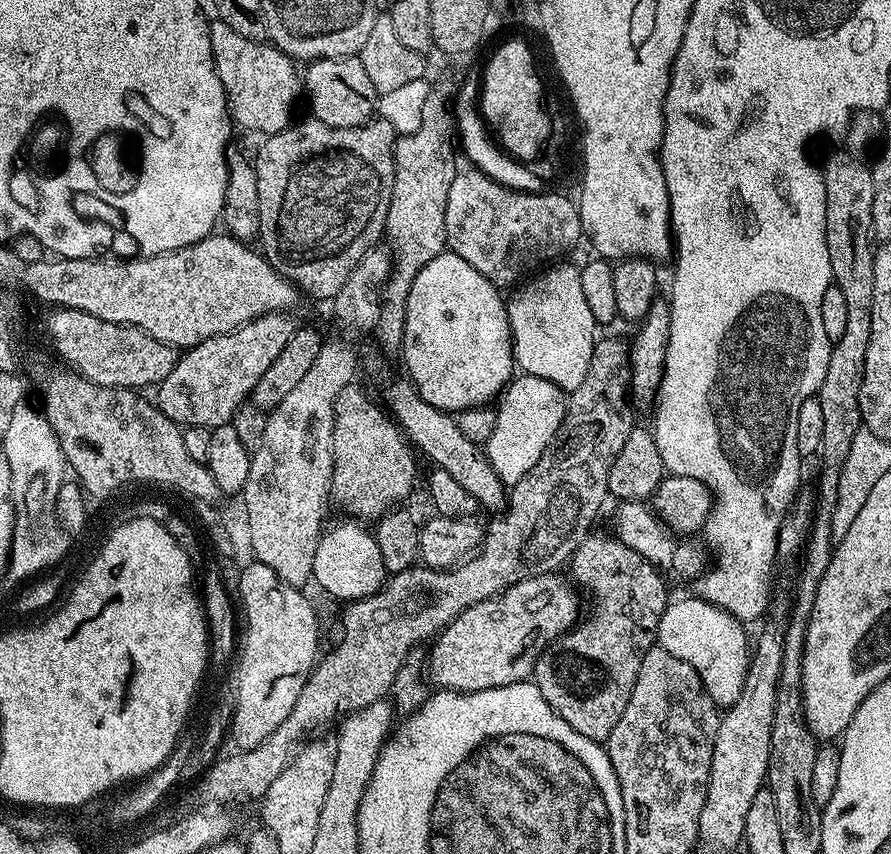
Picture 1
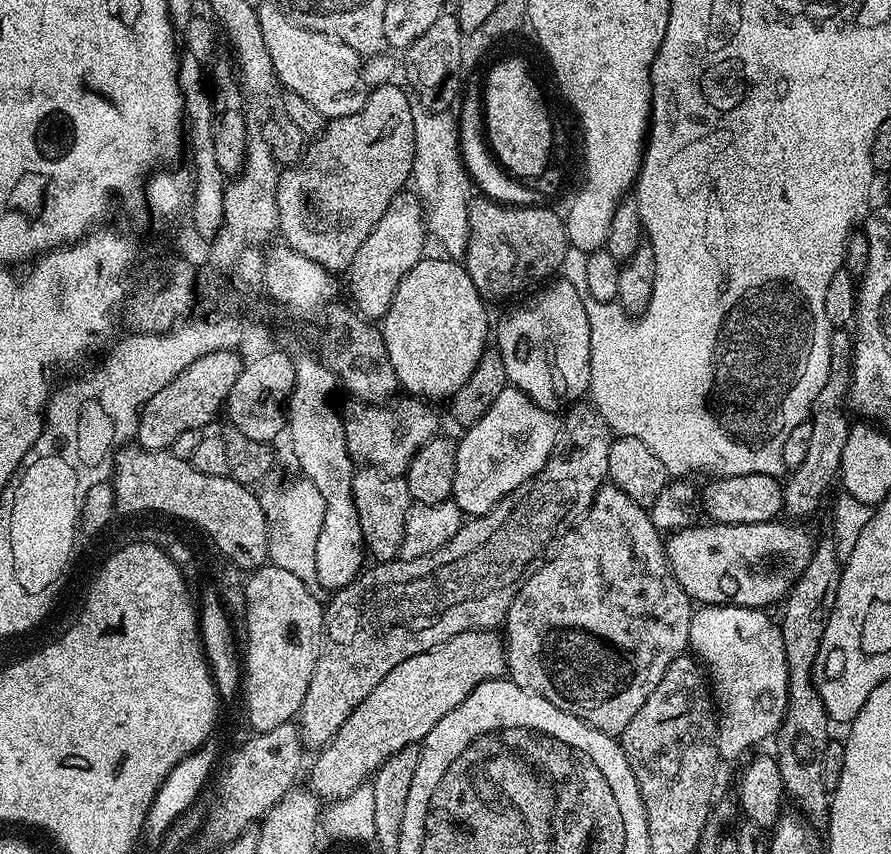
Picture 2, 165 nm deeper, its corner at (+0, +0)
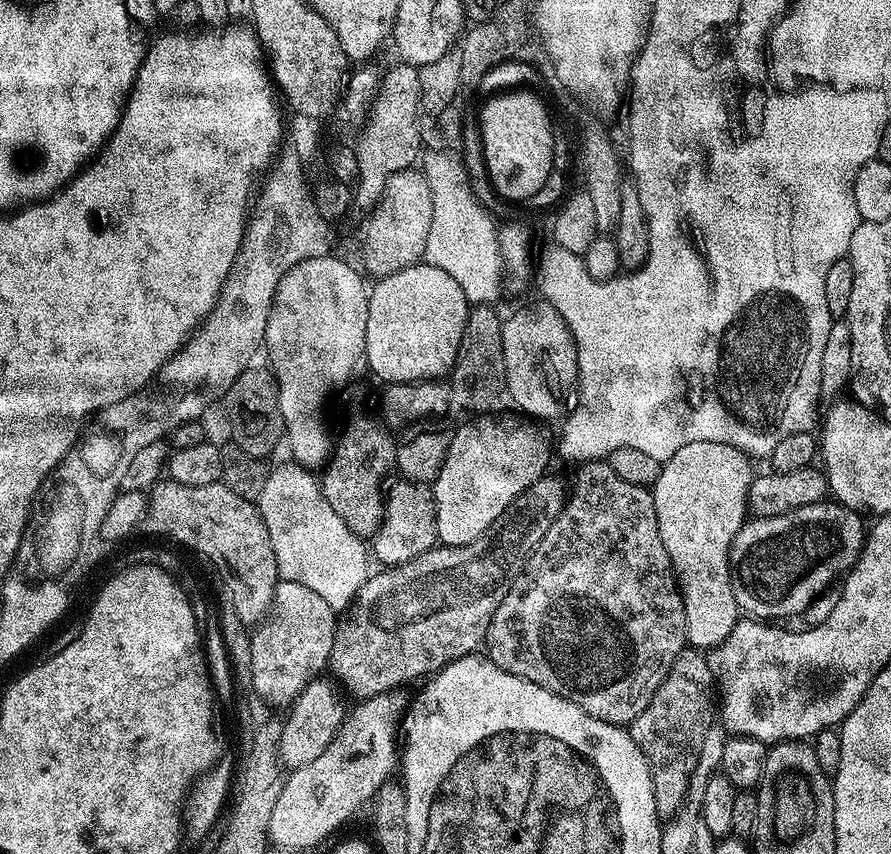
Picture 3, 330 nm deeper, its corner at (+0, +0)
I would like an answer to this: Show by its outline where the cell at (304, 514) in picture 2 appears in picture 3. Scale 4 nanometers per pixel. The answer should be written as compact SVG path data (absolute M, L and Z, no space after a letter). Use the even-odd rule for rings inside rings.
M293 460L269 471L256 505L266 522L280 580L301 583L318 594L333 612L343 613L368 580L367 543L331 509L319 479Z

